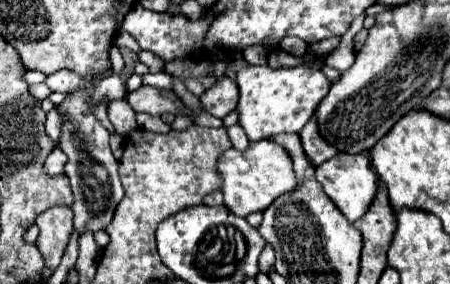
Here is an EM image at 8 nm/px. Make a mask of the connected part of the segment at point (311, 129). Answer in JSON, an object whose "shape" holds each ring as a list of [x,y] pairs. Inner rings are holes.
{"shape":[[[313,116],[313,120],[309,120],[309,124],[299,132],[301,138],[301,146],[305,150],[305,156],[309,158],[311,166],[317,168],[321,166],[325,160],[333,158],[337,154],[337,150],[333,150],[333,146],[329,146],[327,142],[323,142],[317,134],[317,120]]]}

